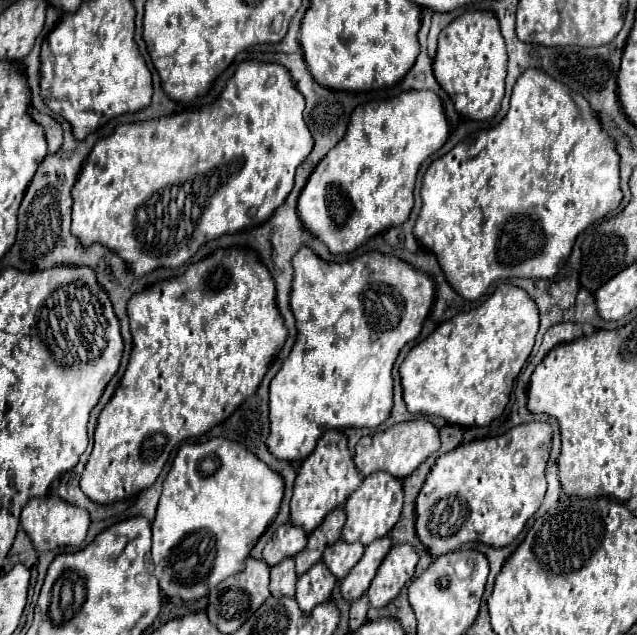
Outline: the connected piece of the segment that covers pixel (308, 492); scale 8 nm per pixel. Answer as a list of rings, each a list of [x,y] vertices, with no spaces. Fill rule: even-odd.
[[[337,429],[323,433],[323,437],[317,441],[315,451],[303,461],[297,473],[291,499],[291,523],[303,527],[305,533],[311,533],[329,511],[341,507],[349,499],[349,495],[361,485],[361,479],[363,477],[357,471],[351,451],[347,447],[345,433]]]

